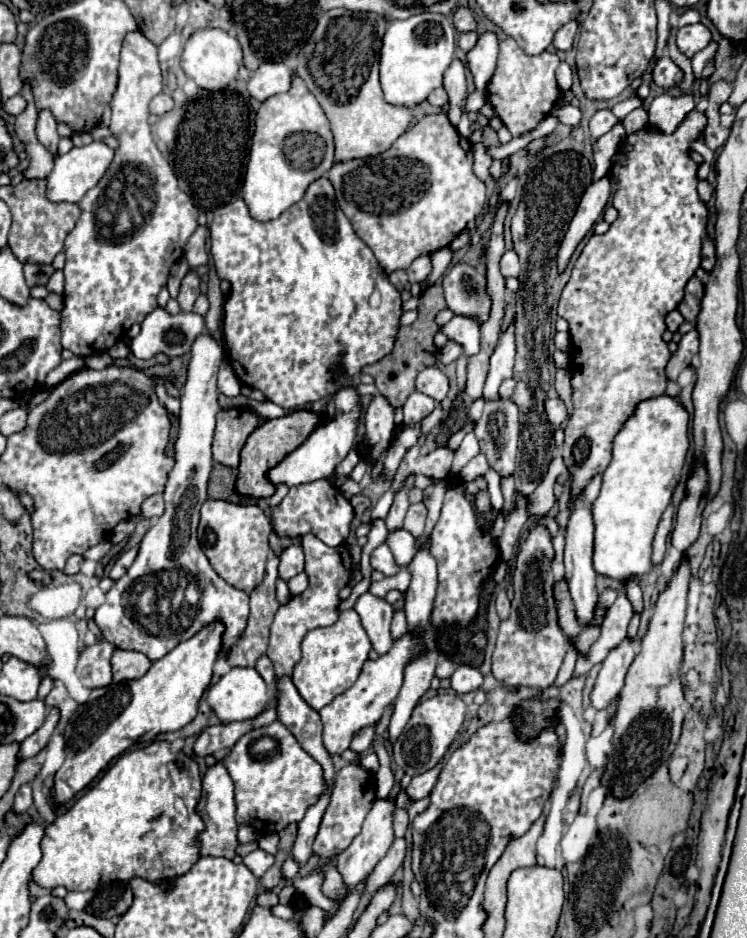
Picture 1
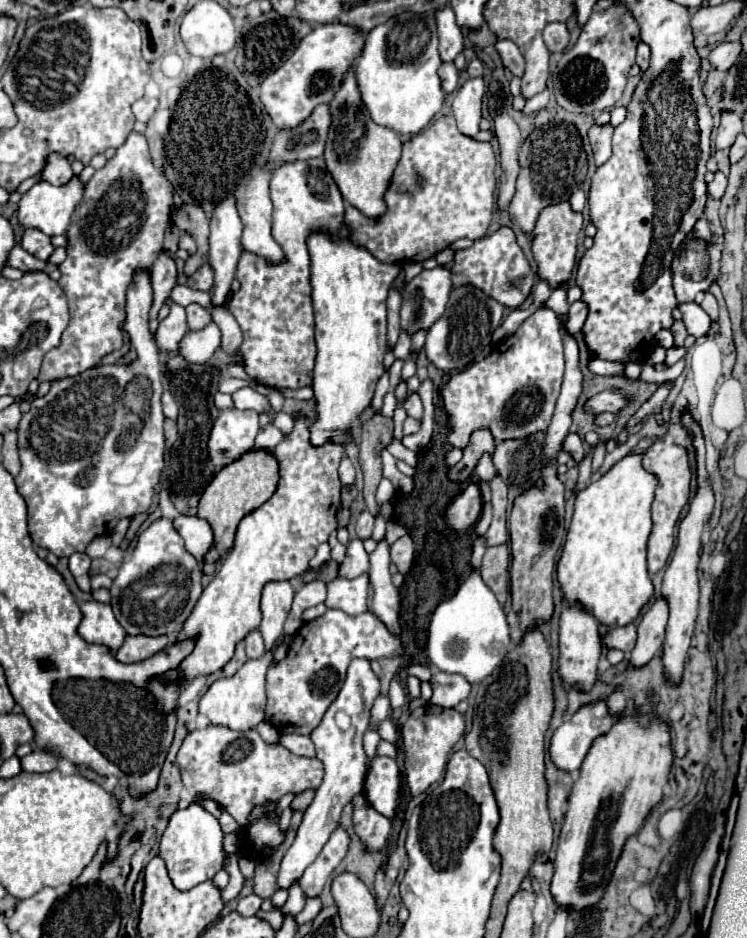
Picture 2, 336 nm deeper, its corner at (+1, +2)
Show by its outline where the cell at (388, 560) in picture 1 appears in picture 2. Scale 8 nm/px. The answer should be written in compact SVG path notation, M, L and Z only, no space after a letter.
M351 540L347 544L347 556L339 566L339 576L357 578L363 572L369 572L369 554L365 552L361 540Z

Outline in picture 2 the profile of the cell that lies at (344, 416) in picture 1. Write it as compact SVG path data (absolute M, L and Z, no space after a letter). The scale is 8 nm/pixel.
M341 226L337 240L331 240L325 232L313 232L307 240L311 256L311 296L315 308L315 340L317 360L313 370L313 392L315 392L315 416L309 426L311 444L315 448L323 444L341 444L353 440L353 426L361 414L371 406L375 386L385 372L383 356L387 350L387 292L401 272L399 264L383 264L373 258L365 248L359 248L347 240L347 226Z

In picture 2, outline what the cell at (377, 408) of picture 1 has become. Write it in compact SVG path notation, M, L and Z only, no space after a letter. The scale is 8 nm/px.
M365 508L359 518L357 518L357 536L363 540L363 538L369 538L371 532L373 532L373 524L375 524L375 516Z

